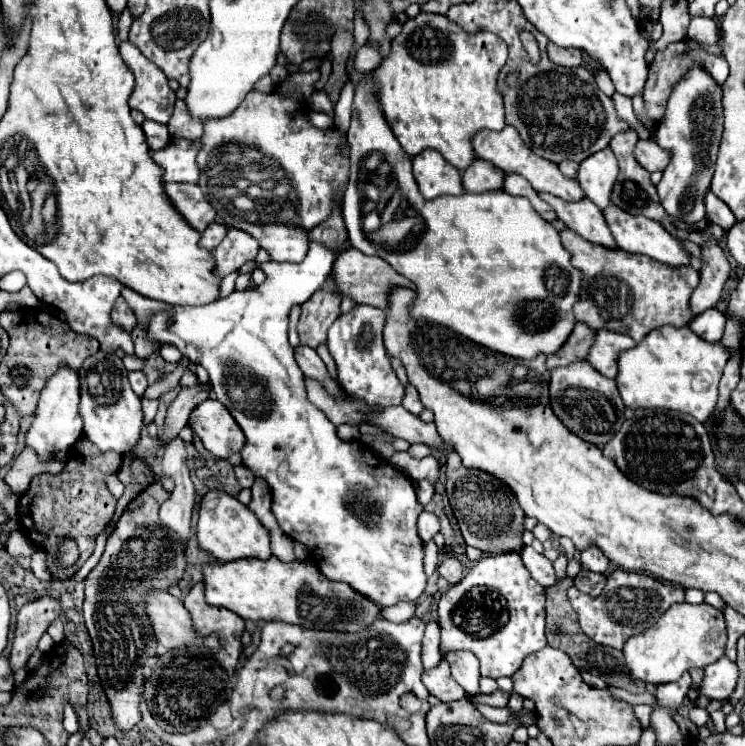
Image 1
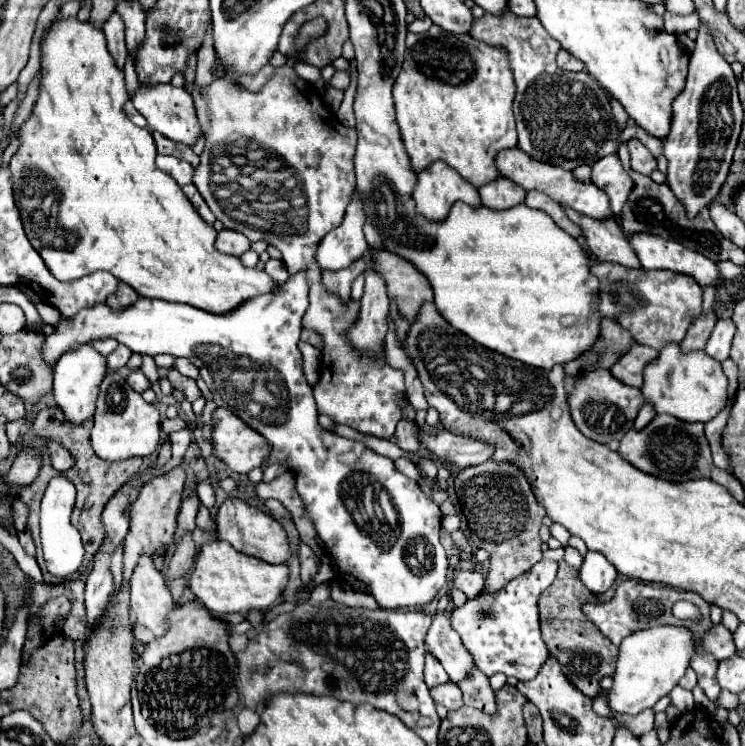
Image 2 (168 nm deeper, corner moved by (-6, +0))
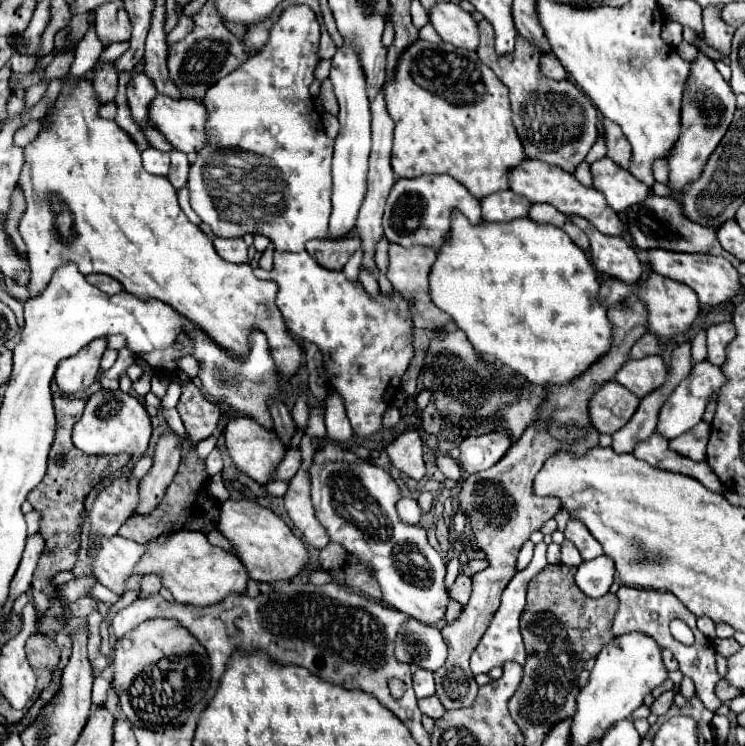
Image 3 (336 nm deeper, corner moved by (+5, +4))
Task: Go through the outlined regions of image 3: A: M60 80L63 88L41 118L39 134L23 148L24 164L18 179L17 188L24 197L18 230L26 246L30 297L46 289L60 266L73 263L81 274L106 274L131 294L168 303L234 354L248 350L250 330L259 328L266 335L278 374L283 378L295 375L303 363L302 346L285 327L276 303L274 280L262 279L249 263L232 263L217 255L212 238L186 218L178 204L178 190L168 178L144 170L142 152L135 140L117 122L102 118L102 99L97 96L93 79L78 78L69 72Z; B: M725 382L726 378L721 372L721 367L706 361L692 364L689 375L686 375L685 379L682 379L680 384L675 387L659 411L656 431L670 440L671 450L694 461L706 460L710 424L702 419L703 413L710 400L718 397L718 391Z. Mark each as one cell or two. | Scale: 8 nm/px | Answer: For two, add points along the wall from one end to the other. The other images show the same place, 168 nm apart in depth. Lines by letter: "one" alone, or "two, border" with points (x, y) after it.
A: one
B: two, border (702, 419), (686, 431), (670, 441)

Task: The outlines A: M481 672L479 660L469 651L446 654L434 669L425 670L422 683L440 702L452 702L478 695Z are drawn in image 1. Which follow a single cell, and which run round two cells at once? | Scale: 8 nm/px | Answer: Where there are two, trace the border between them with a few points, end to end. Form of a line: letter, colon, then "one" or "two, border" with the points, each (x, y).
A: two, border (442, 659), (448, 663), (453, 679), (467, 695)

